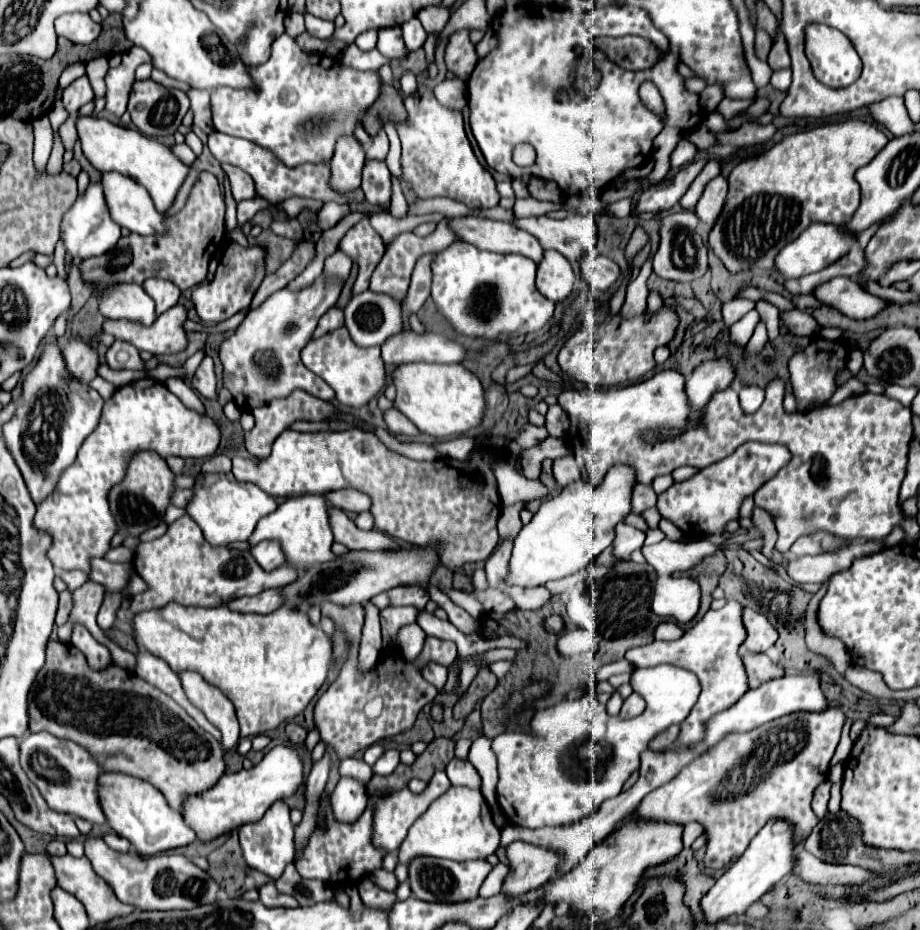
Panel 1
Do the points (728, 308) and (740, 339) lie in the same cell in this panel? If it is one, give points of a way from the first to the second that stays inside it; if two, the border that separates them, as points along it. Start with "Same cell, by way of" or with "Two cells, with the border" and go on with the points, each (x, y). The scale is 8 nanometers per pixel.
Two cells, with the border (730, 328), (740, 321), (748, 311), (755, 308)

